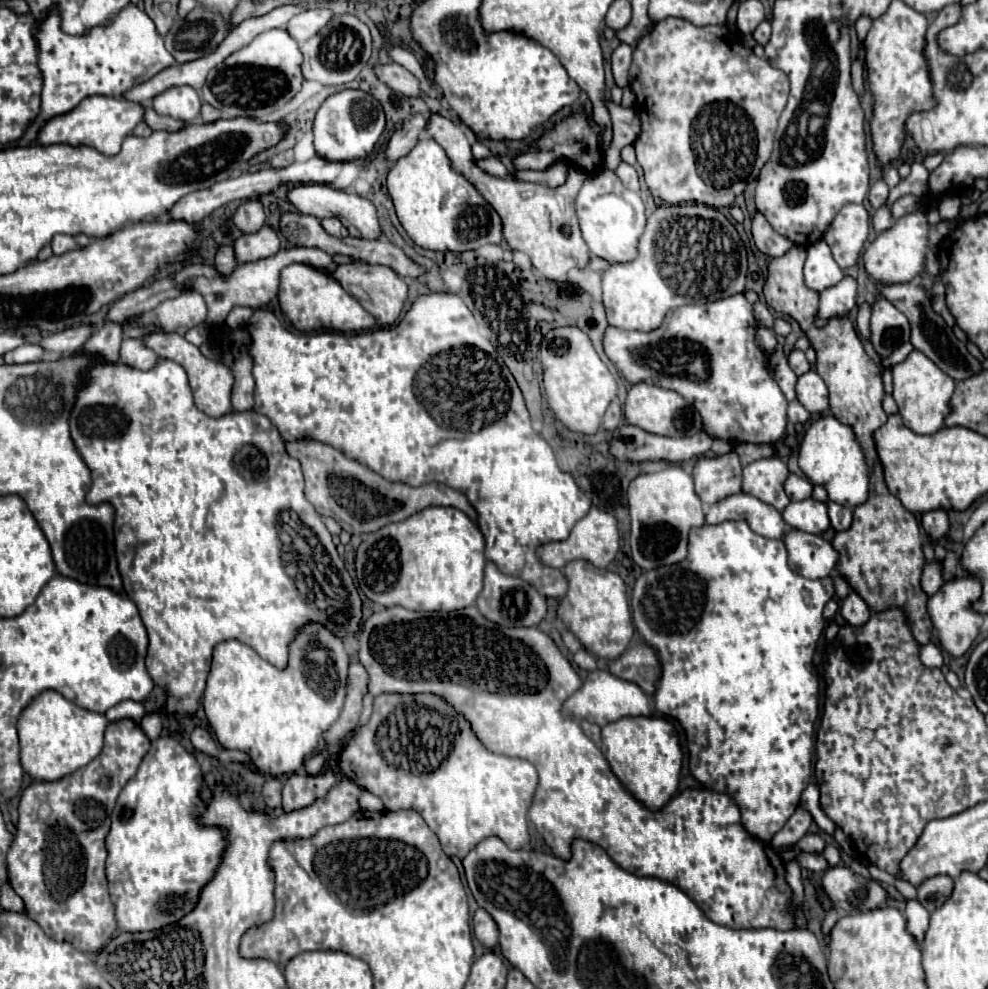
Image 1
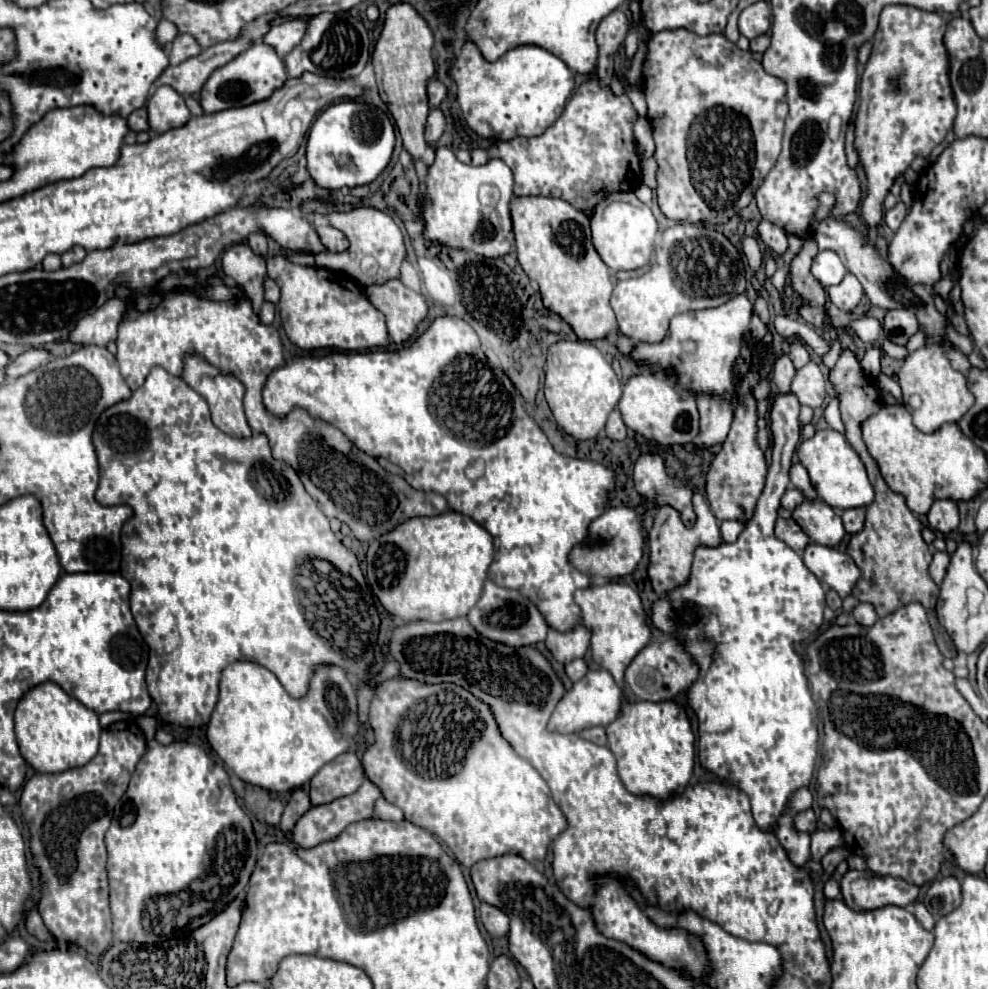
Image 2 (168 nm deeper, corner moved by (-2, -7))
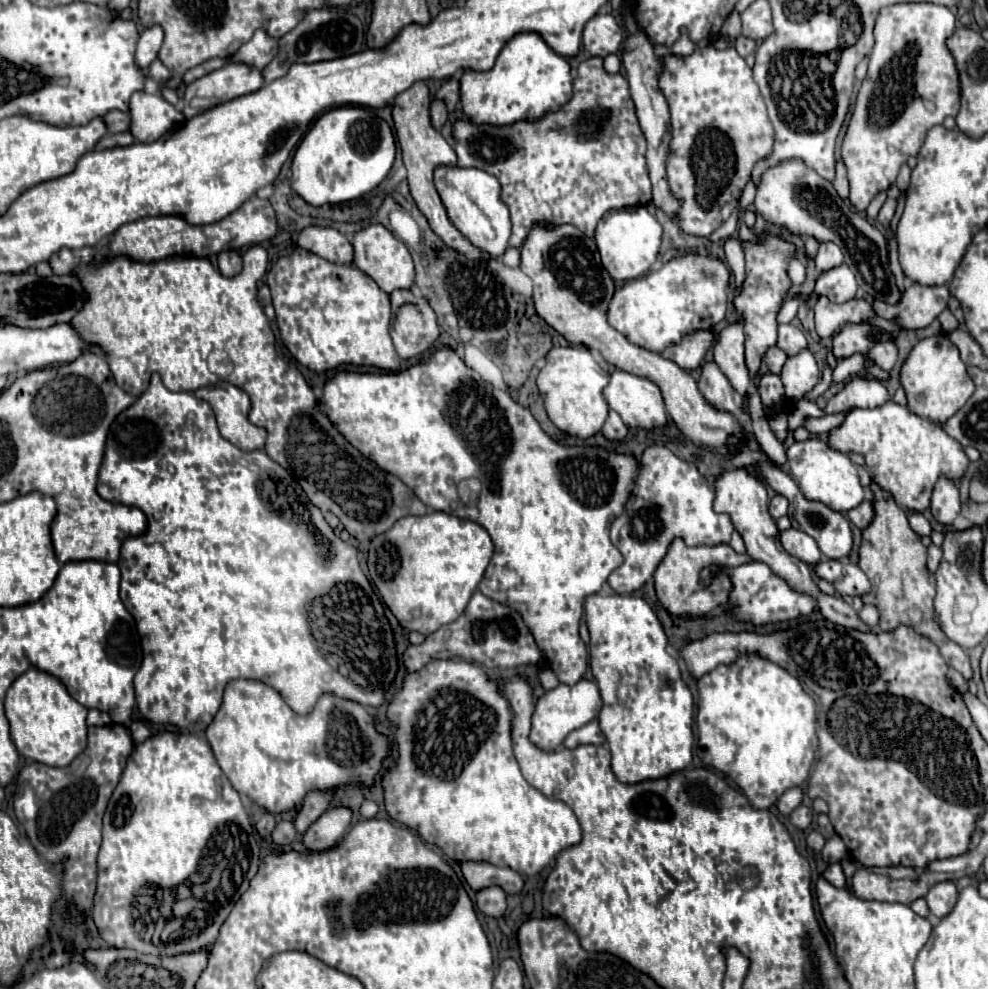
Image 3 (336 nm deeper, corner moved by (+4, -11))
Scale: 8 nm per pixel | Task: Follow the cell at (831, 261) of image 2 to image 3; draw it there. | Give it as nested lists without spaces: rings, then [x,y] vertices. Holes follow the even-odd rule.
[[[821,242],[819,252],[815,256],[815,264],[817,264],[817,272],[821,270],[829,270],[833,266],[843,264],[843,252],[835,242]]]

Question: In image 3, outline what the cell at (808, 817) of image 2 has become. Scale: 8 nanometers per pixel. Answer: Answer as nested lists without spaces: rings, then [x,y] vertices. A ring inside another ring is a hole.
[[[799,806],[799,808],[795,808],[793,812],[791,812],[791,816],[789,816],[789,820],[791,820],[791,824],[793,826],[797,826],[799,830],[805,830],[805,828],[809,828],[809,824],[811,824],[811,818],[813,818],[813,814],[811,814],[811,808],[807,808],[807,806]]]

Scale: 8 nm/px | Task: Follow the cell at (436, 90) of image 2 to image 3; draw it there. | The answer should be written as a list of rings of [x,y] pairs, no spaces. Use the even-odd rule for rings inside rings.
[[[455,78],[447,80],[447,82],[439,88],[437,98],[445,100],[447,108],[453,112],[453,110],[457,108],[457,104],[459,104],[459,80],[455,80]]]

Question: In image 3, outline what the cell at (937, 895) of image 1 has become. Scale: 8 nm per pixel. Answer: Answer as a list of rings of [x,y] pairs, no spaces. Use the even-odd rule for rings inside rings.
[[[939,882],[939,884],[935,884],[929,890],[929,894],[925,896],[931,914],[937,916],[937,918],[945,918],[953,910],[953,906],[957,902],[957,894],[959,892],[957,892],[953,882]]]

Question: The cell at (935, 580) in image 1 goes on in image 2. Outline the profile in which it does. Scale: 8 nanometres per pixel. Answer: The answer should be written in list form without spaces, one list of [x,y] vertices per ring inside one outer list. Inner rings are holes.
[[[935,552],[933,554],[933,562],[931,562],[931,578],[935,584],[941,584],[945,574],[947,574],[947,566],[949,566],[949,554],[947,552]]]

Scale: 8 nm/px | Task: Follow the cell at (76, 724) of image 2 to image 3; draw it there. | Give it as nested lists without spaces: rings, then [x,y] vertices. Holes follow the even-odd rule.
[[[29,668],[15,678],[7,690],[5,712],[11,724],[11,738],[27,760],[45,762],[47,766],[67,766],[85,750],[87,708],[69,696],[59,678],[39,668]]]

